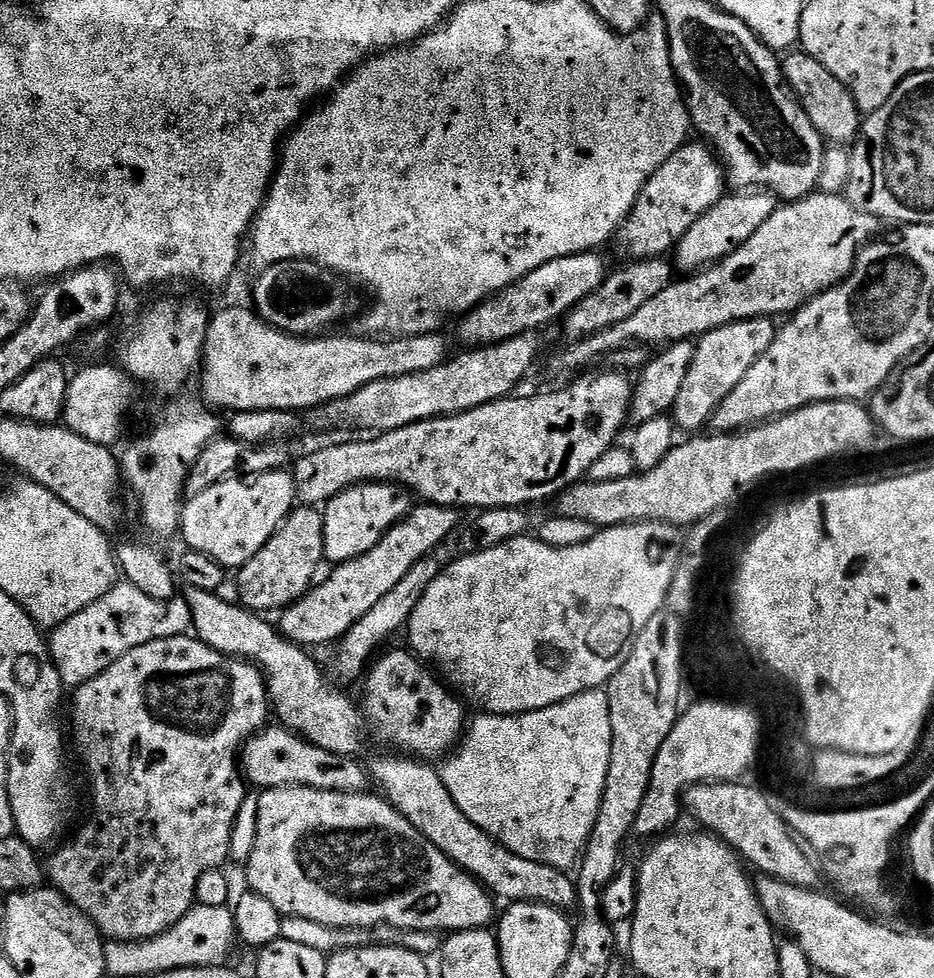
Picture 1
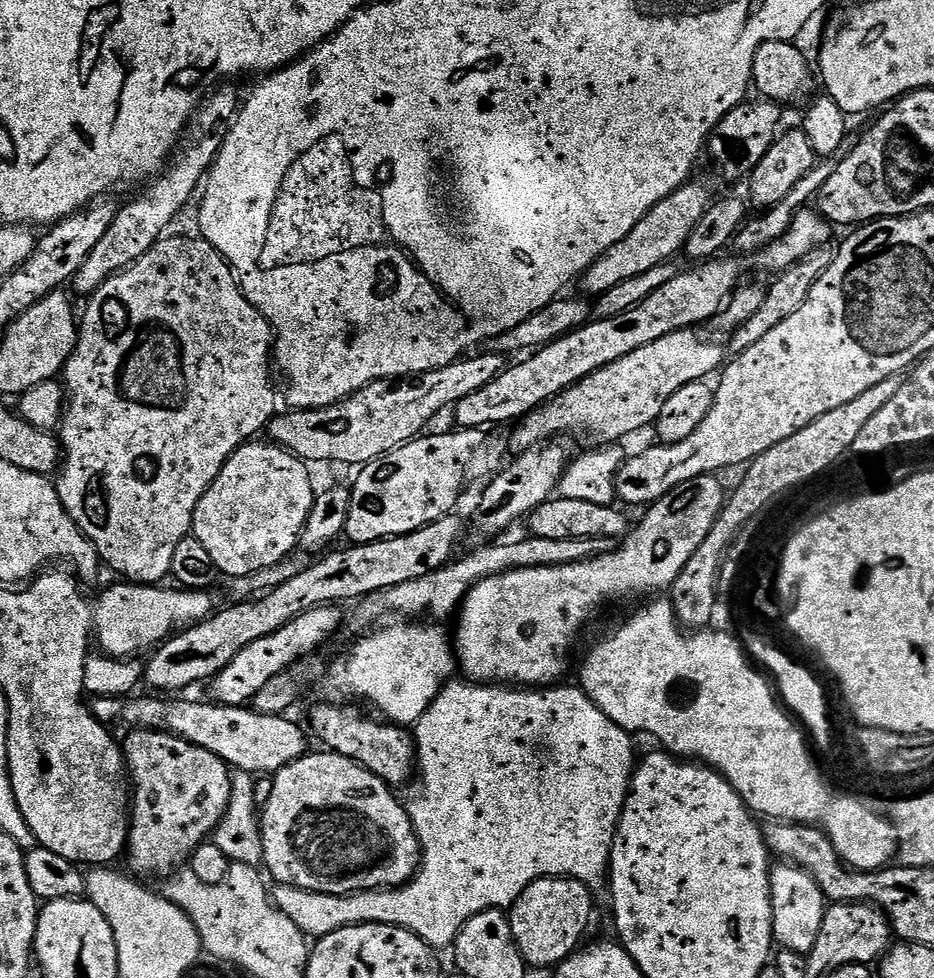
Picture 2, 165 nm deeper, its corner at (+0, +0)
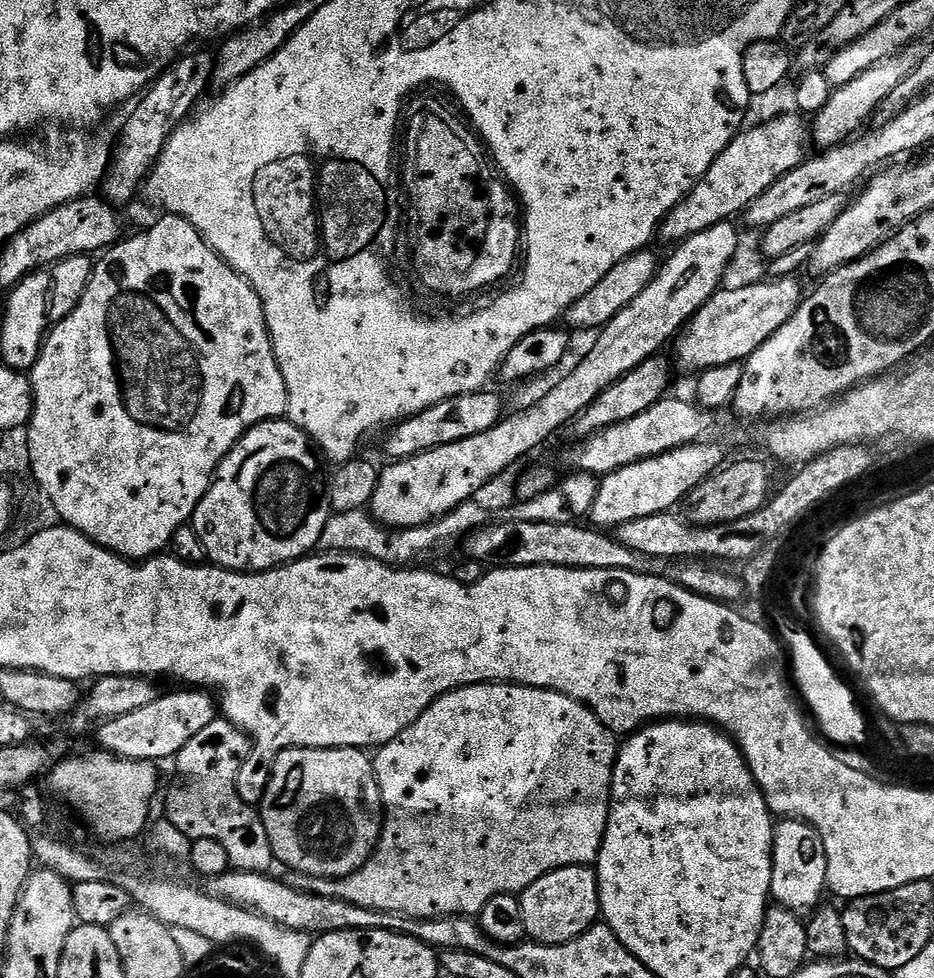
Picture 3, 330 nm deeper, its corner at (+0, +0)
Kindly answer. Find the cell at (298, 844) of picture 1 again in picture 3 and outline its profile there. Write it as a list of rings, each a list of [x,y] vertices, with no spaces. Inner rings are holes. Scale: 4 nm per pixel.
[[[288,748],[278,754],[260,801],[258,811],[264,820],[275,859],[301,876],[341,880],[360,869],[380,843],[382,801],[374,760],[367,751],[358,748]]]

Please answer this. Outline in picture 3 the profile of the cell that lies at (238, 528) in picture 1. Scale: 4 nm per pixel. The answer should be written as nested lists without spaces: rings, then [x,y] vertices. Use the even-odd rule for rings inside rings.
[[[287,418],[263,420],[261,424],[254,425],[224,455],[224,461],[216,468],[216,475],[212,478],[212,485],[208,488],[208,493],[204,495],[202,502],[196,507],[196,513],[192,515],[190,527],[198,534],[198,538],[202,538],[205,557],[213,565],[227,568],[234,572],[266,572],[269,568],[278,568],[281,564],[291,564],[293,560],[299,560],[309,555],[319,545],[323,528],[326,526],[330,515],[330,509],[326,503],[326,476],[320,473],[320,464],[316,461],[315,455],[317,456],[317,453],[309,441],[308,435],[298,426],[294,426],[291,420]]]

